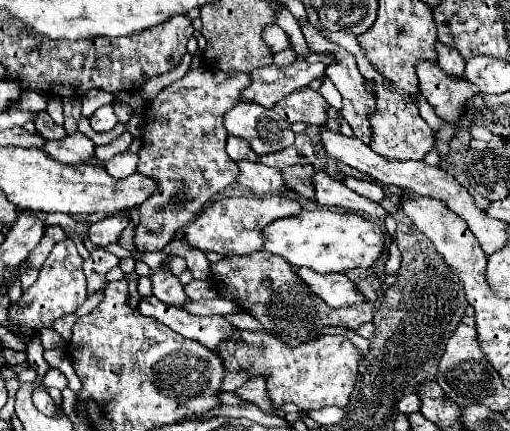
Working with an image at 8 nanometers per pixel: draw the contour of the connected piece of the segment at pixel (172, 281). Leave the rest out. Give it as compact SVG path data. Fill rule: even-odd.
M164 267L158 271L152 271L150 279L154 283L154 295L158 299L162 299L164 303L170 303L174 307L182 307L188 301L178 277L172 277L170 273L166 273Z

